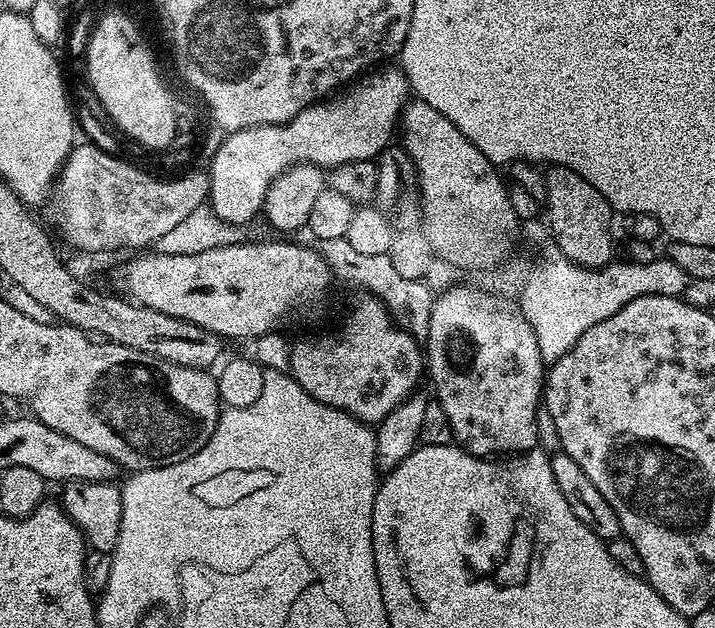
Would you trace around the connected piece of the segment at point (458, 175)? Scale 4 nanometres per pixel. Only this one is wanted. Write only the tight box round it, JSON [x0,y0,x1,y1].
[402,99,521,274]

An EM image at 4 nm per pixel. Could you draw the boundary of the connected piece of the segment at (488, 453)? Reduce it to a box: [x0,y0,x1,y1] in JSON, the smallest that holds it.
[426,286,546,458]

